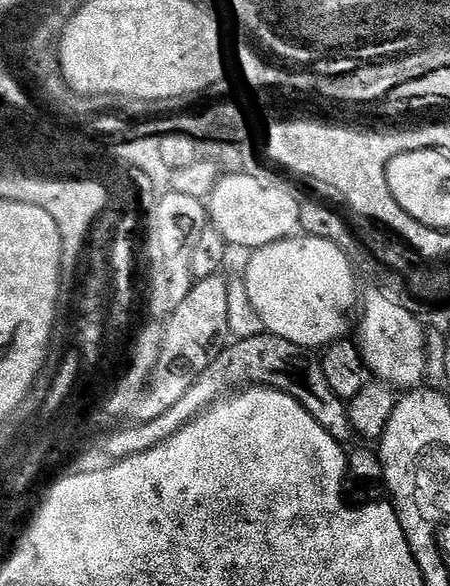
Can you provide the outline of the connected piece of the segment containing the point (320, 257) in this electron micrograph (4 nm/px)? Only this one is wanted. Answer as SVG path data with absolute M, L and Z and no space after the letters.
M290 236L259 247L248 258L243 270L247 295L268 333L314 352L348 335L349 313L358 305L359 290L357 294L358 275L346 251L327 239Z

